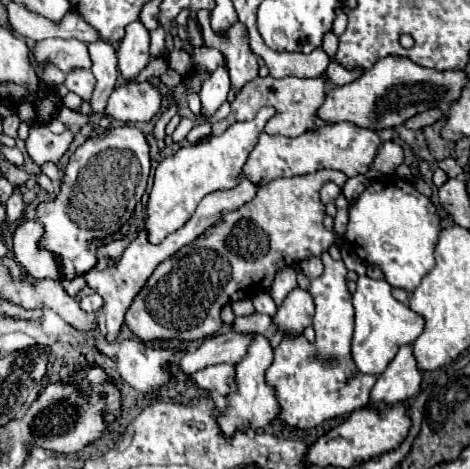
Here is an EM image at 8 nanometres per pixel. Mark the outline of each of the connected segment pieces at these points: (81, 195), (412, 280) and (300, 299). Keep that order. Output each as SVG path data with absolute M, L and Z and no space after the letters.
M116 126L106 134L88 138L74 150L66 166L64 184L60 194L52 202L38 206L38 222L44 226L42 246L54 252L60 260L62 276L74 278L94 268L96 256L88 244L94 238L114 234L132 216L136 198L136 186L144 194L150 172L150 146L144 132L136 126Z
M386 178L372 182L360 198L350 206L350 220L348 230L344 234L350 248L368 264L374 264L382 270L384 280L392 288L402 288L408 294L414 292L414 288L420 284L422 276L432 270L434 266L434 246L440 236L440 218L434 208L434 204L422 196L412 182L406 182L406 178Z
M296 286L292 292L288 292L282 306L278 308L274 324L280 328L280 332L288 332L288 334L296 336L306 326L310 326L312 316L314 316L312 294L308 290L302 290Z

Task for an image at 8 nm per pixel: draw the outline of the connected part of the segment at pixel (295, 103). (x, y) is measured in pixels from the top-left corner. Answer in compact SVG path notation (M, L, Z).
M326 74L316 76L316 78L288 76L288 78L280 78L280 80L276 80L272 76L254 78L254 80L250 80L250 84L246 84L242 88L238 98L232 102L232 112L228 114L228 118L212 124L212 134L222 134L230 124L234 124L238 120L252 120L262 106L274 106L278 110L278 114L266 124L266 132L268 134L280 134L280 136L290 136L290 138L300 136L300 134L314 128L316 112L322 106L322 100L326 98L328 90L330 90L330 80L328 80Z

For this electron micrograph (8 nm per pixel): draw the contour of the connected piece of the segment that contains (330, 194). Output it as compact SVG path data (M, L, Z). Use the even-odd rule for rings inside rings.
M326 182L326 184L322 186L322 190L320 190L320 200L322 200L322 204L334 202L338 196L340 196L340 188L338 188L336 184L332 184L332 182Z

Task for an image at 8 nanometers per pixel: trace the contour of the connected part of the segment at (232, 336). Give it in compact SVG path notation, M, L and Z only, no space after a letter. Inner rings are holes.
M234 330L210 336L196 350L188 352L180 360L180 370L186 374L192 374L196 370L202 370L206 366L220 364L220 362L238 364L238 360L246 356L250 340L254 340L252 334L240 334Z

